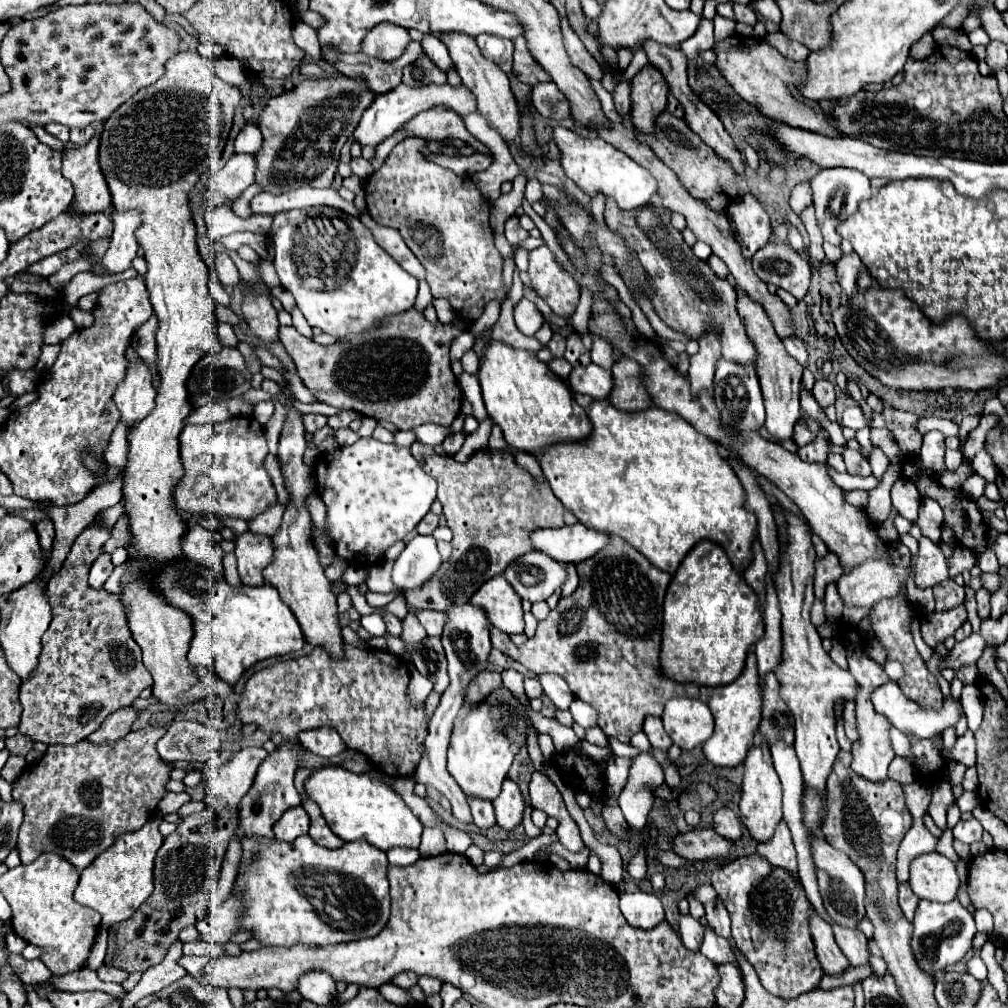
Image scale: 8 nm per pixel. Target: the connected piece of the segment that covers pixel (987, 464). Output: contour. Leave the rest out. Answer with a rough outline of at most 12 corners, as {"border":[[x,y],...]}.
{"border":[[987,450],[975,454],[971,464],[987,482],[995,482],[995,466]]}

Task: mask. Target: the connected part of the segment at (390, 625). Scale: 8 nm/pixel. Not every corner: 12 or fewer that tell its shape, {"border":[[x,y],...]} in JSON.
{"border":[[388,612],[381,615],[387,631],[400,636],[402,620]]}

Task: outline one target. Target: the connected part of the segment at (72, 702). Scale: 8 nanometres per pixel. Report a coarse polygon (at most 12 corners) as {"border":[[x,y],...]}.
{"border":[[85,528],[47,592],[19,732],[77,744],[153,684]]}

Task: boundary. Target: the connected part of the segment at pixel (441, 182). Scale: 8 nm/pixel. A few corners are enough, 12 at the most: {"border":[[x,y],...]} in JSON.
{"border":[[395,146],[365,180],[433,298],[463,322],[503,302],[489,202]]}

